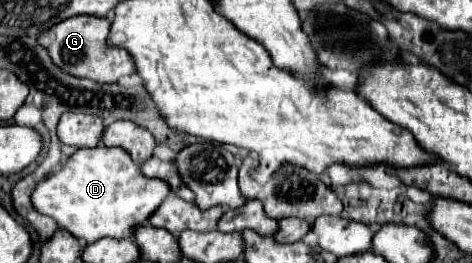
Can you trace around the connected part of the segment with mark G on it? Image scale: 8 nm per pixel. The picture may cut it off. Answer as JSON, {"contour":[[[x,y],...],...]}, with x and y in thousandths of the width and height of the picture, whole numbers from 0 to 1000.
{"contour":[[[153,61],[148,76],[136,76],[131,91],[119,91],[106,106],[106,122],[89,122],[81,137],[81,160],[106,198],[106,221],[123,259],[136,274],[148,274],[165,297],[186,297],[212,319],[237,319],[254,289],[284,274],[284,236],[275,205],[267,205],[258,183],[225,183],[225,137],[233,114],[233,84],[225,68],[203,61]]]}

